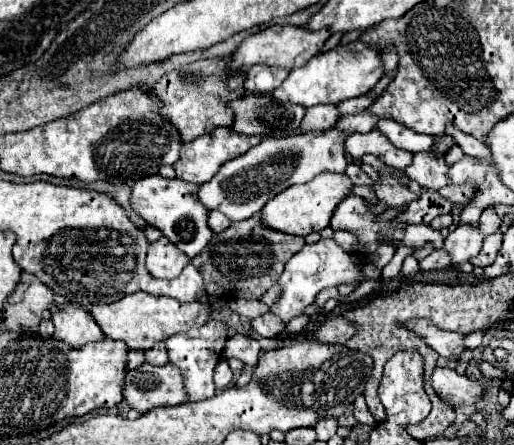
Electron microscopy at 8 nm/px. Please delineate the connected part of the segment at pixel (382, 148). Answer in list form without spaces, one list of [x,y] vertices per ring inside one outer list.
[[[378,129],[370,133],[352,133],[346,139],[346,151],[354,159],[362,159],[362,155],[372,154],[385,164],[398,170],[404,170],[412,163],[414,154],[398,149]]]

